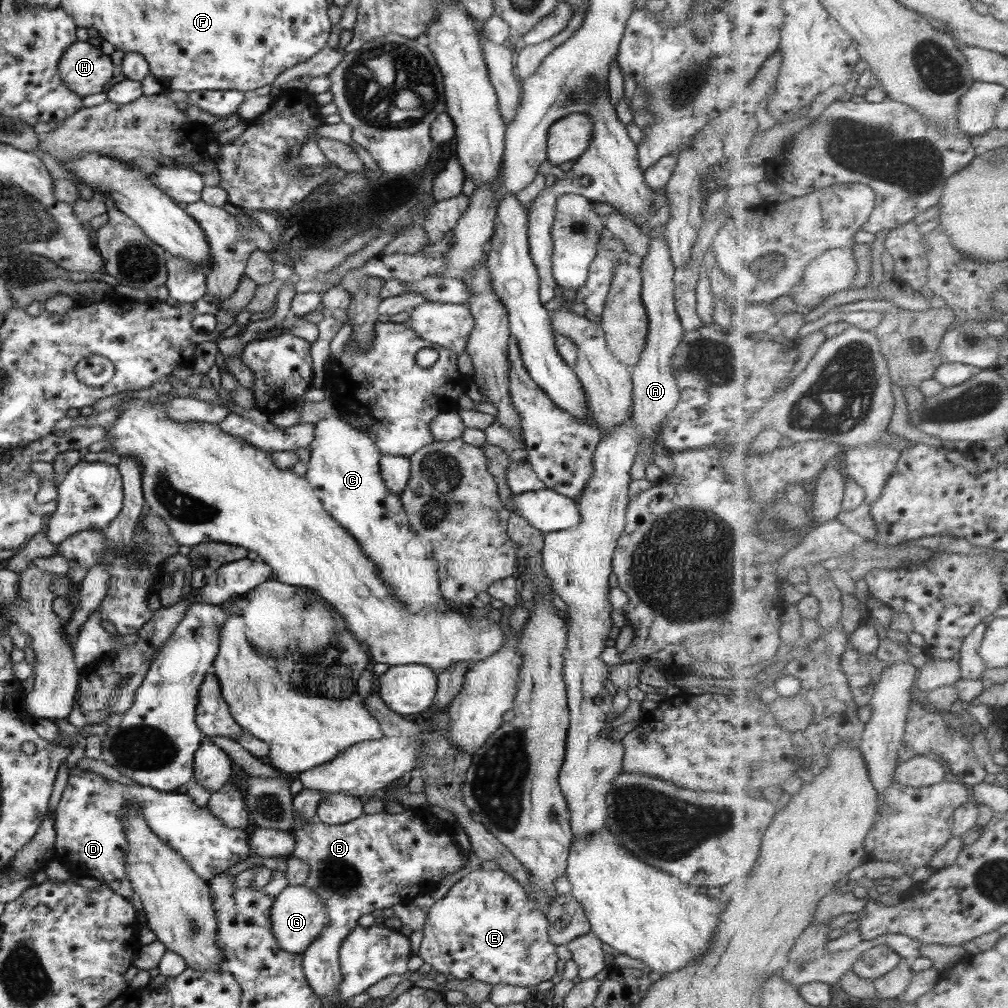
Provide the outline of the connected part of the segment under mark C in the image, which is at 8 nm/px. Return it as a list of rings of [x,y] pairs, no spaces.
[[[339,412],[330,413],[315,422],[315,439],[309,451],[311,455],[304,478],[315,488],[316,496],[322,501],[326,512],[356,539],[364,555],[376,565],[384,583],[392,589],[392,595],[398,597],[410,612],[450,606],[440,592],[438,564],[436,557],[432,556],[432,545],[410,526],[408,518],[405,518],[402,499],[388,488],[381,477],[379,460],[382,454],[367,433],[348,424]]]

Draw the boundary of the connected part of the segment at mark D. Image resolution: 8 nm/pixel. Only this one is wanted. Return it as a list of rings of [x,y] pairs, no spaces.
[[[75,766],[69,771],[68,784],[53,818],[56,830],[53,848],[55,864],[60,866],[66,875],[96,878],[116,894],[130,899],[134,891],[127,877],[125,850],[128,841],[123,828],[123,814],[128,807],[140,809],[150,830],[162,842],[175,848],[194,872],[206,882],[212,876],[224,873],[230,866],[244,862],[252,855],[247,843],[249,830],[254,828],[251,823],[244,830],[232,828],[212,814],[208,805],[198,806],[186,793],[162,792],[144,785],[124,785]]]

